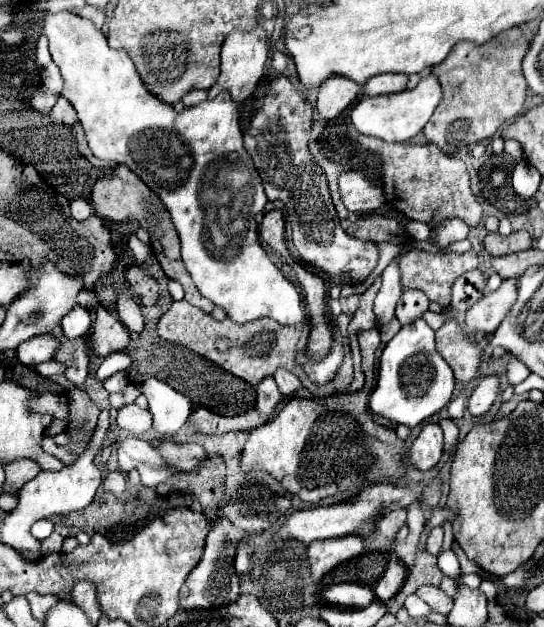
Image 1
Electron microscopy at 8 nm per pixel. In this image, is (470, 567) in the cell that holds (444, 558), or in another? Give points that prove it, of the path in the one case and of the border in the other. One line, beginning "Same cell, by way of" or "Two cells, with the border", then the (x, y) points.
Two cells, with the border (451, 549), (456, 554), (456, 557), (458, 557), (459, 559), (462, 572), (461, 574)

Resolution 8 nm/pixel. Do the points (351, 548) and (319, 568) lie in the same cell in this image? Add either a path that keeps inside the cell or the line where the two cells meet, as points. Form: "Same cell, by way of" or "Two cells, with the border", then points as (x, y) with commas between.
Same cell, by way of (335, 557)

